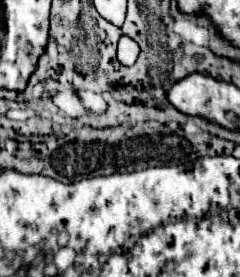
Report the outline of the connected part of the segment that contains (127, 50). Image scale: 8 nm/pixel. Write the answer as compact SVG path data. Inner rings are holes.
M120 36L118 40L118 62L124 66L132 66L140 54L140 46L130 36Z

